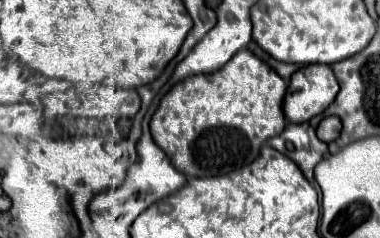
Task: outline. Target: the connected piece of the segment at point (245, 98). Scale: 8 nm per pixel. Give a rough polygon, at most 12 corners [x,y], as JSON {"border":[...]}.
{"border":[[253,52],[163,96],[153,140],[189,178],[251,164],[287,84]]}

